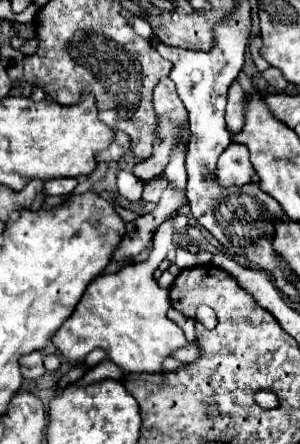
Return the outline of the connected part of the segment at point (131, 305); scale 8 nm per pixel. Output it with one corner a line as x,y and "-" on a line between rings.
173,216
159,226
146,261
124,265
118,273
98,275
88,285
74,313
52,337
52,343
68,361
80,363
92,349
100,347
108,353
108,359
126,373
162,373
162,361
176,349
188,345
184,331
166,317
166,311
170,309
170,297
168,291
158,287
152,273
166,258
169,250
178,253
180,269
208,264
212,253
202,250
192,254
185,248
178,247
173,240
174,220

